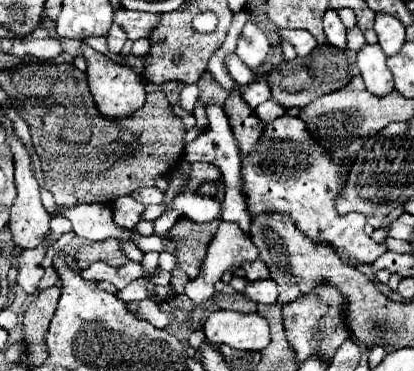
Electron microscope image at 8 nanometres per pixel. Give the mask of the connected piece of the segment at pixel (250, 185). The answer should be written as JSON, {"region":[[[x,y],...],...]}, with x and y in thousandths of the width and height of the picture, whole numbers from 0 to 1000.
{"region":[[[688,305],[645,332],[621,402],[587,429],[582,466],[601,574],[698,574],[737,633],[766,655],[804,660],[824,693],[857,709],[901,709],[920,682],[935,677],[930,660],[906,655],[891,633],[882,633],[882,585],[872,574],[838,574],[829,585],[814,580],[804,542],[824,526],[824,445],[814,450],[814,439],[780,412],[722,315]]]}

